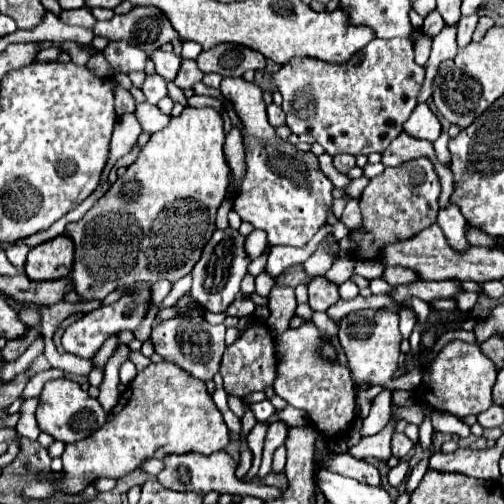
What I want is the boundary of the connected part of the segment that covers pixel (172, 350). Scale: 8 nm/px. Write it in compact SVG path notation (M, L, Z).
M184 294L176 304L174 308L178 310L178 316L170 318L170 320L164 320L162 324L158 324L154 330L152 330L152 342L154 342L154 348L156 352L168 360L168 362L174 362L178 364L180 368L188 370L194 378L200 378L200 380L212 380L214 374L218 372L220 368L220 356L226 348L224 344L224 326L212 326L208 324L208 320L204 318L204 308L200 306L200 302L196 302L192 298L192 294Z

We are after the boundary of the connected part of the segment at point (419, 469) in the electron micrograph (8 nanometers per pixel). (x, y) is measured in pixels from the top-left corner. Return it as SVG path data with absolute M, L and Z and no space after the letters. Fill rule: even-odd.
M430 457L424 458L411 470L408 479L406 480L405 492L413 492L418 487L428 470L429 458Z

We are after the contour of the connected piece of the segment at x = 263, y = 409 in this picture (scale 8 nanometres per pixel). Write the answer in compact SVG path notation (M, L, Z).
M264 400L264 402L256 402L256 404L252 404L252 410L254 410L254 416L256 416L256 420L260 420L260 422L266 422L274 412L276 412L276 408L268 402L268 400Z

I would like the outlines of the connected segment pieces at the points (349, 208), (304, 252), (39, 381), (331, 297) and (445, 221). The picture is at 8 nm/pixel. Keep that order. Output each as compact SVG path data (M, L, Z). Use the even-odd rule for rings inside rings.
M350 199L348 201L340 220L348 227L350 232L360 227L363 218L359 207L359 200Z
M310 242L304 248L292 246L274 246L270 250L268 262L266 262L266 272L270 272L272 276L280 275L284 270L302 264L308 260L308 256L316 250L316 244Z
M46 370L46 372L40 372L40 374L36 374L32 380L30 380L30 386L34 388L34 396L38 396L40 392L38 390L42 390L42 386L48 382L48 380L52 380L52 378L60 378L64 372L62 370Z
M314 276L308 284L308 292L310 292L308 304L312 310L326 312L332 304L336 304L340 300L338 284L330 282L326 276Z
M448 202L446 208L440 208L438 212L438 224L444 232L444 236L448 238L448 242L452 244L452 248L456 250L464 250L468 248L470 244L466 242L466 236L464 236L464 226L466 226L466 218L464 214L460 212L460 208L456 206L456 202Z

